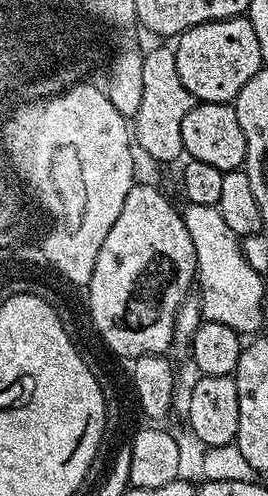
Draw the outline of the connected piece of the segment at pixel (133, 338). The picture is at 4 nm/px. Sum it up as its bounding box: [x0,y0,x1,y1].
[88,182,197,358]

